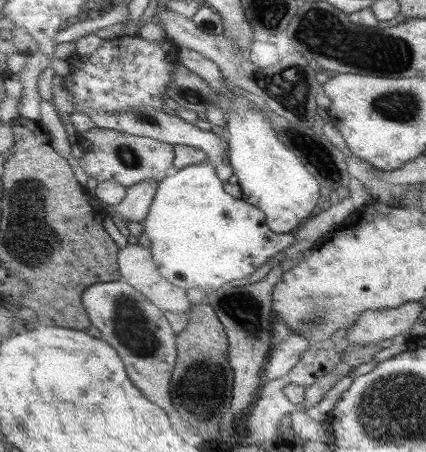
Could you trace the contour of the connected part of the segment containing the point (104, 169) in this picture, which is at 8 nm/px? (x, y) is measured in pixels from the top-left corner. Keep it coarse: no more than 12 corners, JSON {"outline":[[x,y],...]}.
{"outline":[[95,127],[77,134],[97,183],[161,182],[171,143]]}

